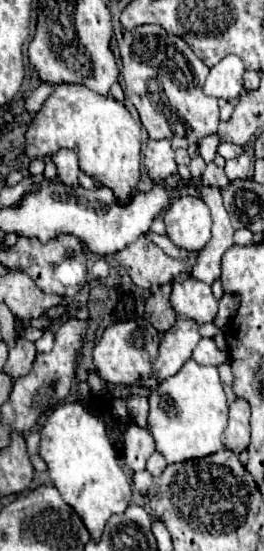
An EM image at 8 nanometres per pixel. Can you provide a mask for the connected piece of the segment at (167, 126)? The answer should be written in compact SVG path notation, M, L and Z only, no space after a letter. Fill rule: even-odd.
M141 25L133 33L123 35L119 51L123 61L125 91L131 103L137 107L141 123L151 139L173 139L173 147L187 147L189 143L217 131L217 99L207 97L201 91L209 67L181 37L167 33L161 25ZM151 81L157 83L155 91L149 87Z

